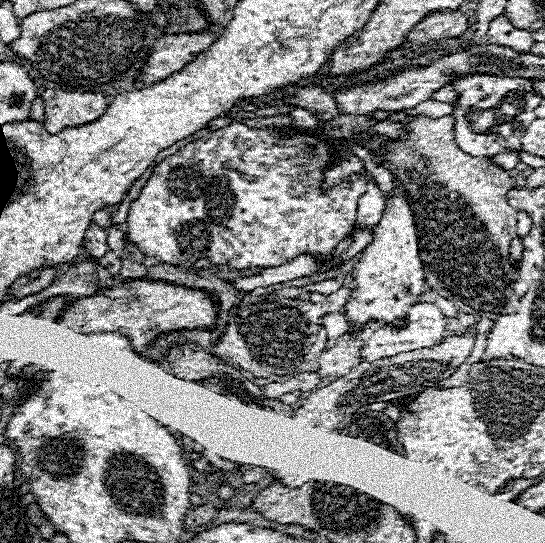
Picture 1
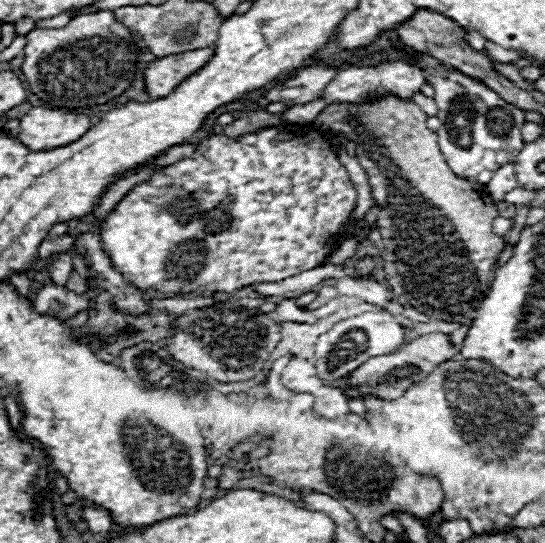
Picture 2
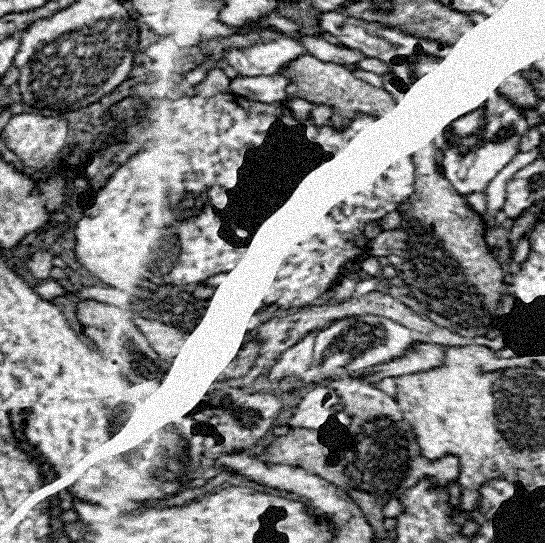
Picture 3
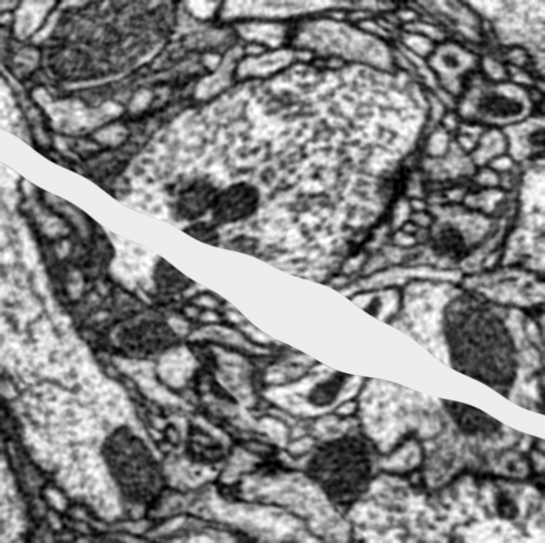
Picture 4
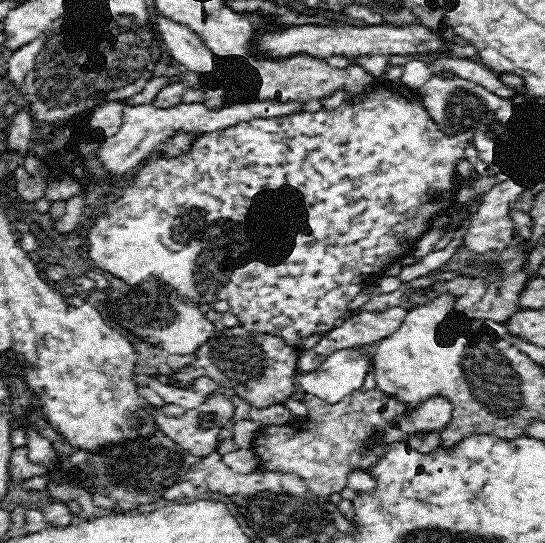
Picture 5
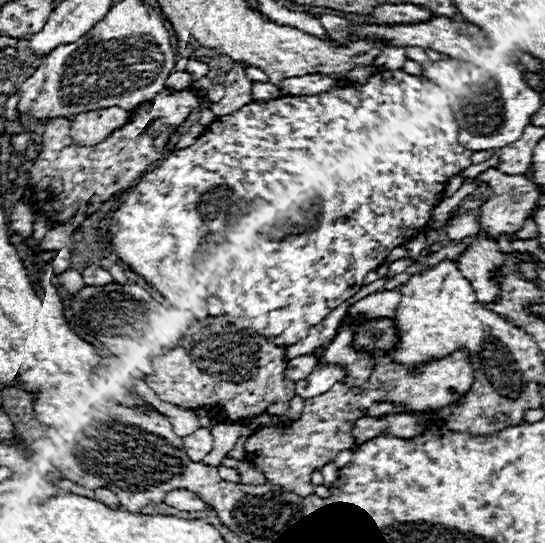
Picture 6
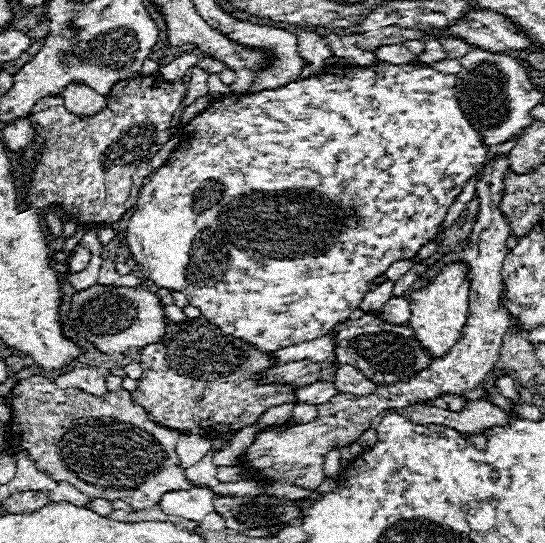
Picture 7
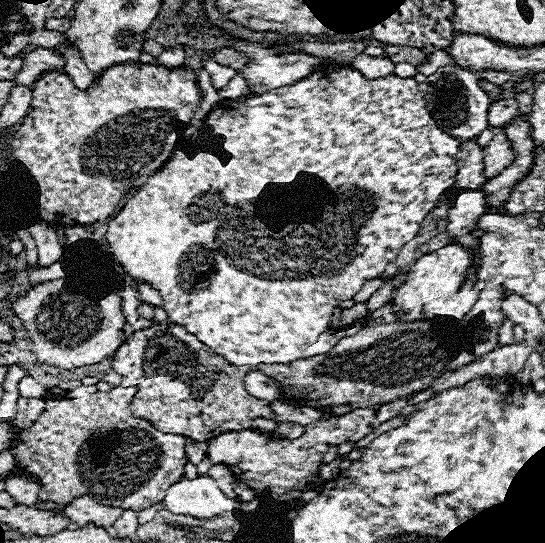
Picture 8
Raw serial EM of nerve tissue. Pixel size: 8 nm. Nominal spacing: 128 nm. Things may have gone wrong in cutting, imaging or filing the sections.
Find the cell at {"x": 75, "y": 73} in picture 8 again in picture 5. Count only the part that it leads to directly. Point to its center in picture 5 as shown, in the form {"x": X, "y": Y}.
{"x": 105, "y": 122}

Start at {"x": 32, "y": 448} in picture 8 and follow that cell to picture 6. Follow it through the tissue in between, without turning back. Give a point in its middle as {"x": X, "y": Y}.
{"x": 132, "y": 455}

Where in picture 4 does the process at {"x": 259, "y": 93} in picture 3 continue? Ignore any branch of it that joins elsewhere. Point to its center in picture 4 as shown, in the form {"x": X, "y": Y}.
{"x": 270, "y": 63}

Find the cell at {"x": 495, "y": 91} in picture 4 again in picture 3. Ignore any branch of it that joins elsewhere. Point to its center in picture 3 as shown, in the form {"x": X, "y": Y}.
{"x": 531, "y": 140}

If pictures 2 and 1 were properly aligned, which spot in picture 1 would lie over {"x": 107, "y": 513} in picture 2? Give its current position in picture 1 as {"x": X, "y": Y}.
{"x": 66, "y": 520}

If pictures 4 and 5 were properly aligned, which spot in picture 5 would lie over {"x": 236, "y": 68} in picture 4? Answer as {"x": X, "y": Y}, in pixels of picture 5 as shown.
{"x": 217, "y": 114}

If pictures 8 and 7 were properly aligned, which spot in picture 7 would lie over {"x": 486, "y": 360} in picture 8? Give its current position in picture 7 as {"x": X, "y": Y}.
{"x": 471, "y": 380}

